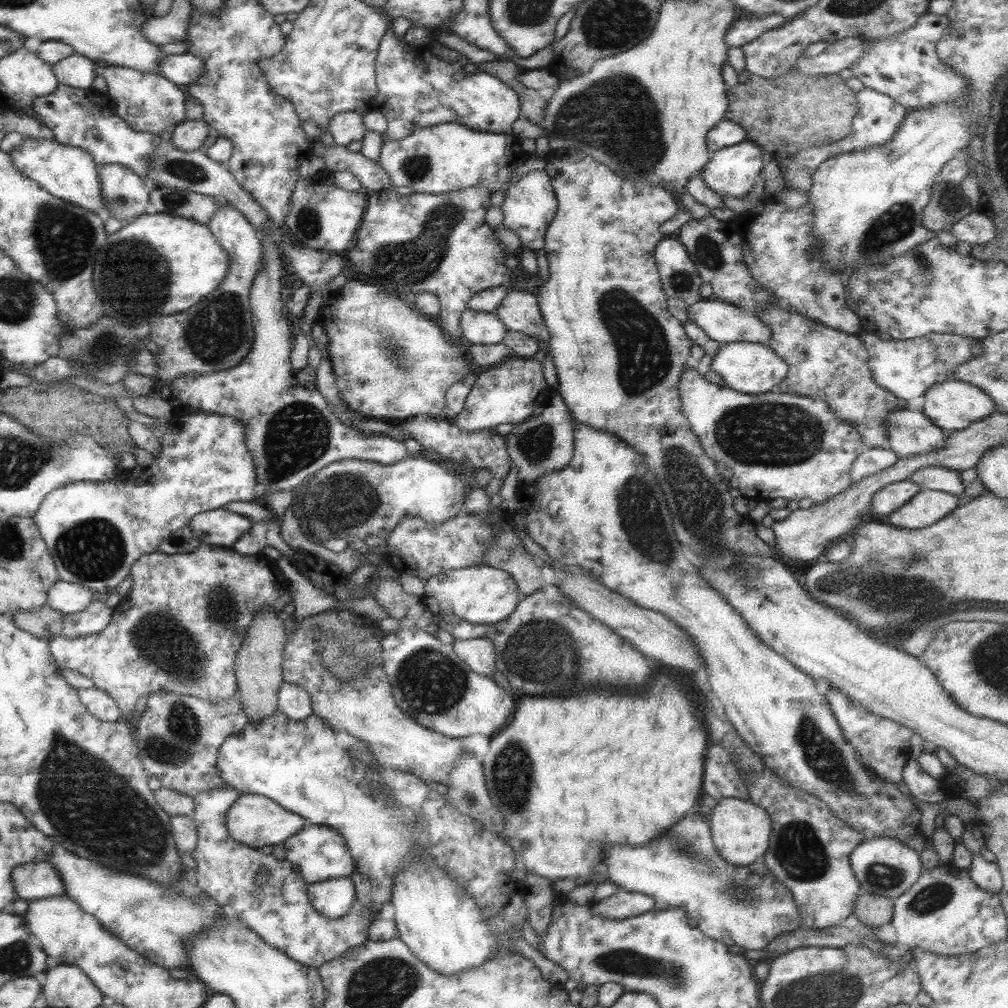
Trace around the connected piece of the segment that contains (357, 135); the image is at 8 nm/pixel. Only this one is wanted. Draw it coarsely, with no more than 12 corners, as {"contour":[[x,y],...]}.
{"contour":[[350,111],[331,118],[327,130],[336,145],[362,140],[363,113]]}

